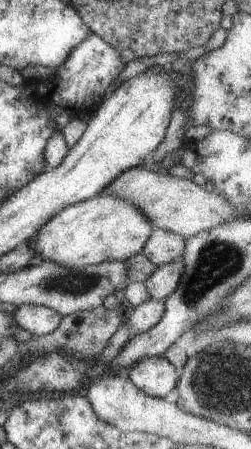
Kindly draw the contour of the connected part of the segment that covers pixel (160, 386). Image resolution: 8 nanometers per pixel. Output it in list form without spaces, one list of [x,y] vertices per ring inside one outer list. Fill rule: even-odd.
[[[163,355],[141,360],[127,371],[128,378],[138,390],[158,398],[164,398],[181,377],[181,370],[174,367]]]

